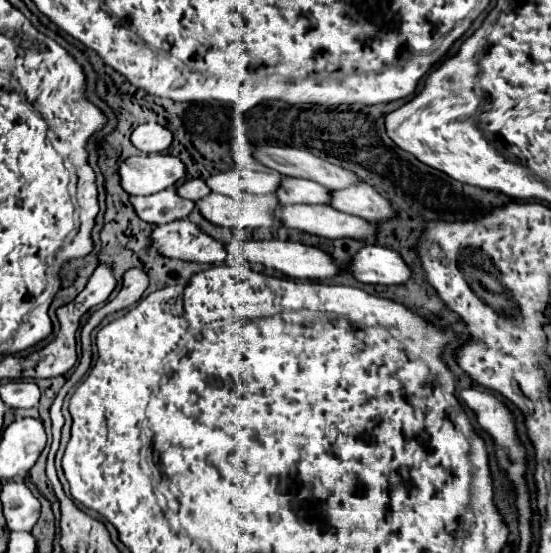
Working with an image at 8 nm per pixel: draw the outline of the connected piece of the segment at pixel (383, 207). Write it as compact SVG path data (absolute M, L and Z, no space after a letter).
M365 182L355 184L353 188L331 192L331 194L333 194L333 200L331 200L333 208L347 214L355 214L369 222L385 222L397 216L391 202Z

